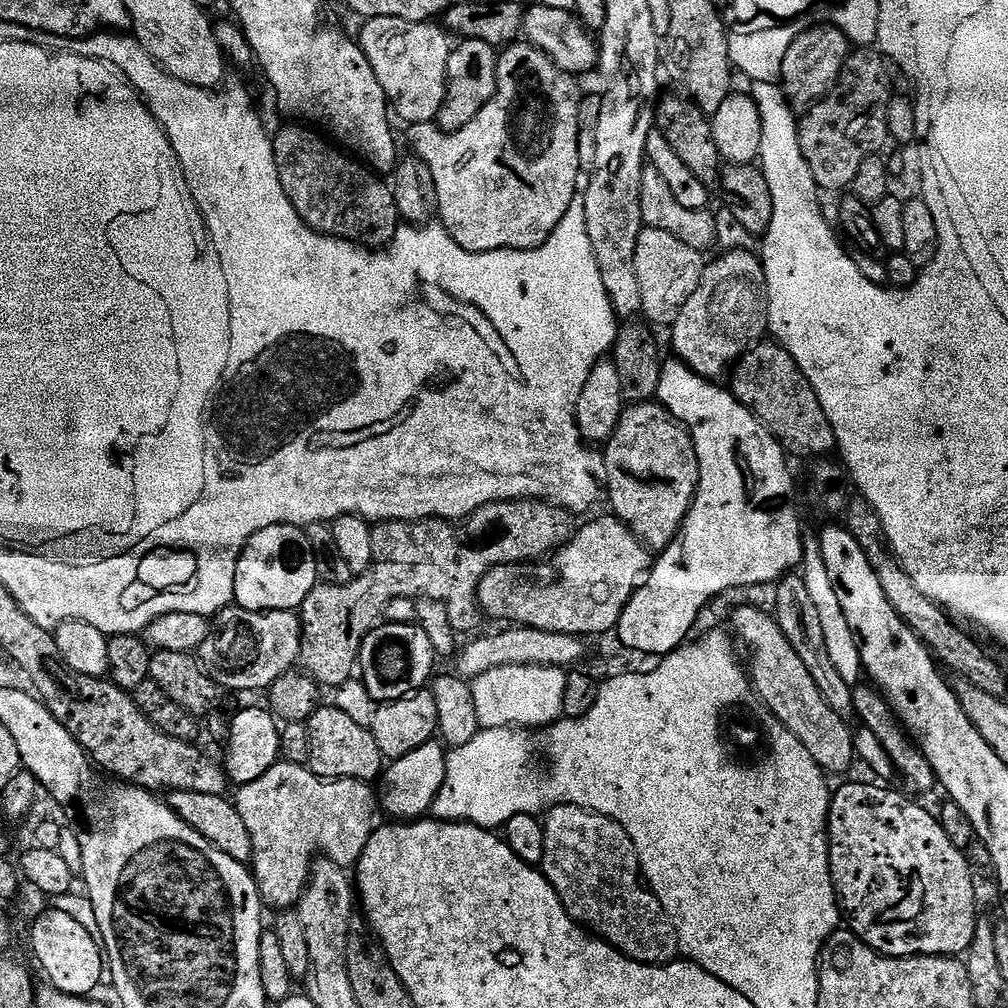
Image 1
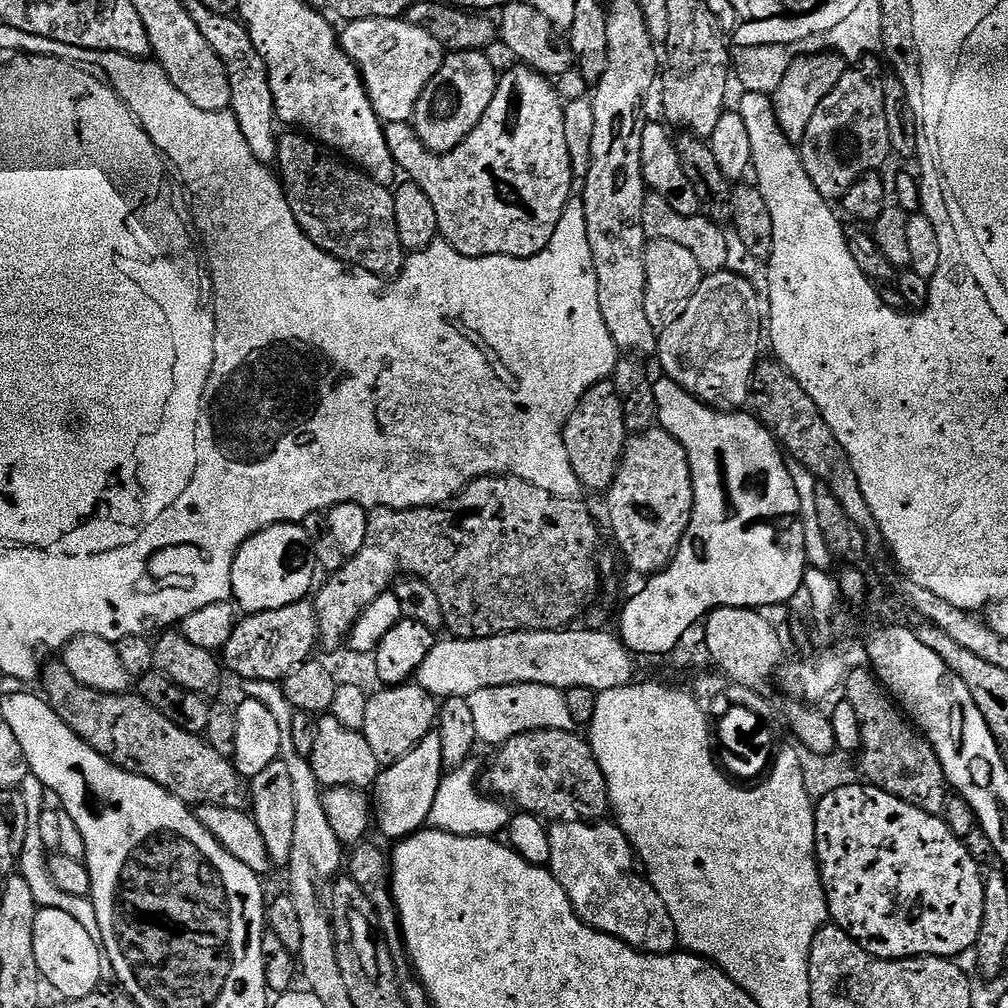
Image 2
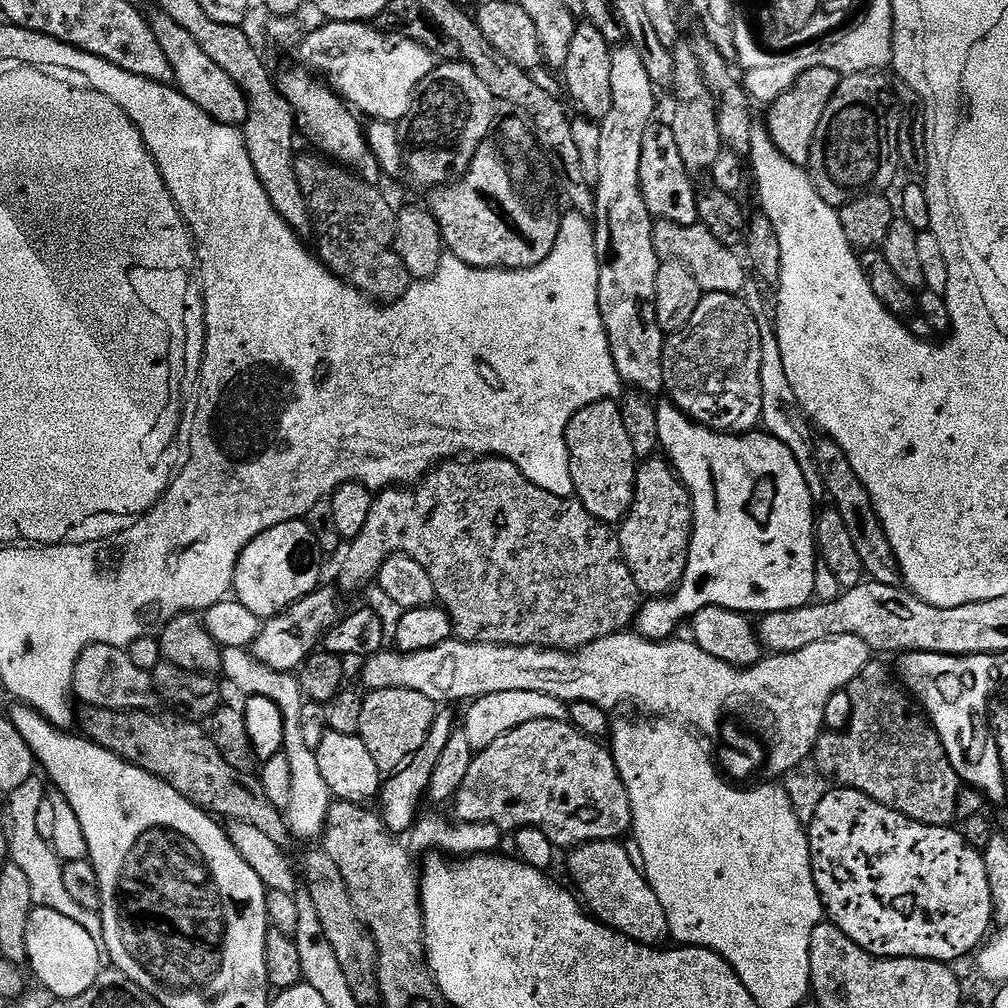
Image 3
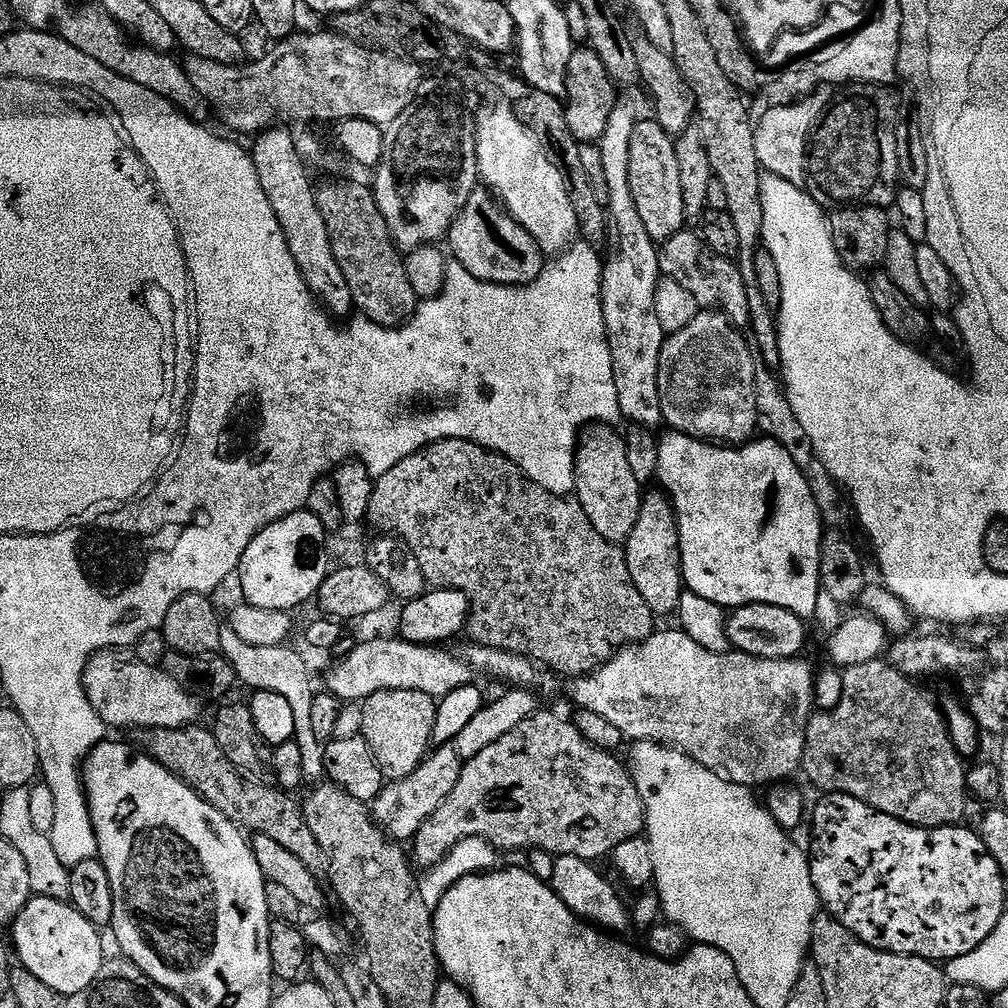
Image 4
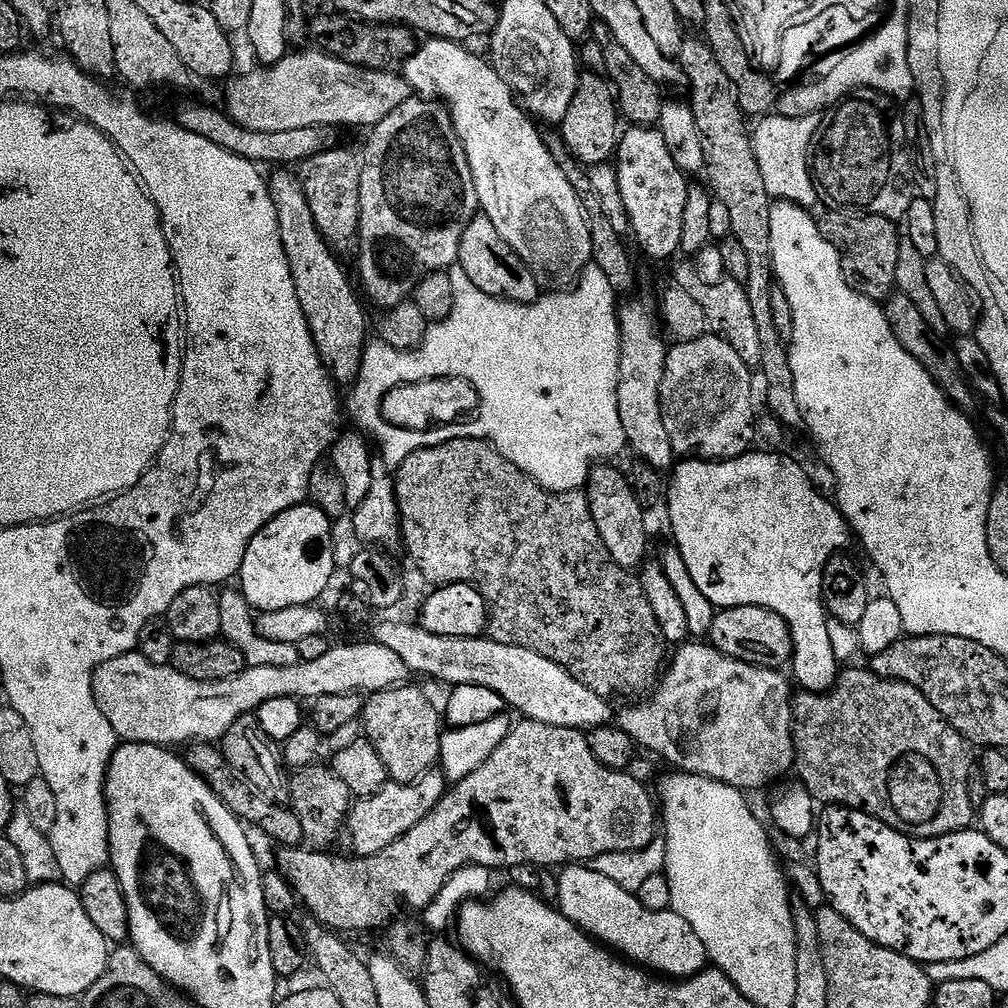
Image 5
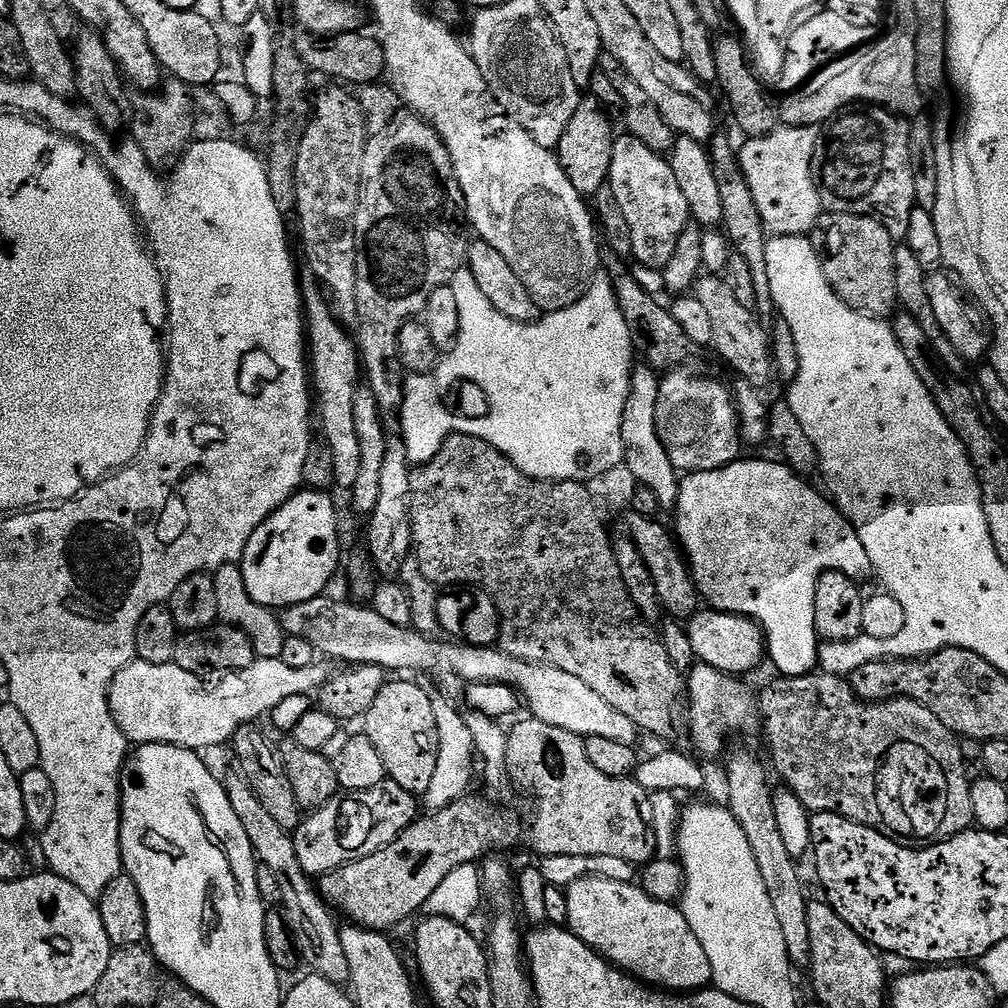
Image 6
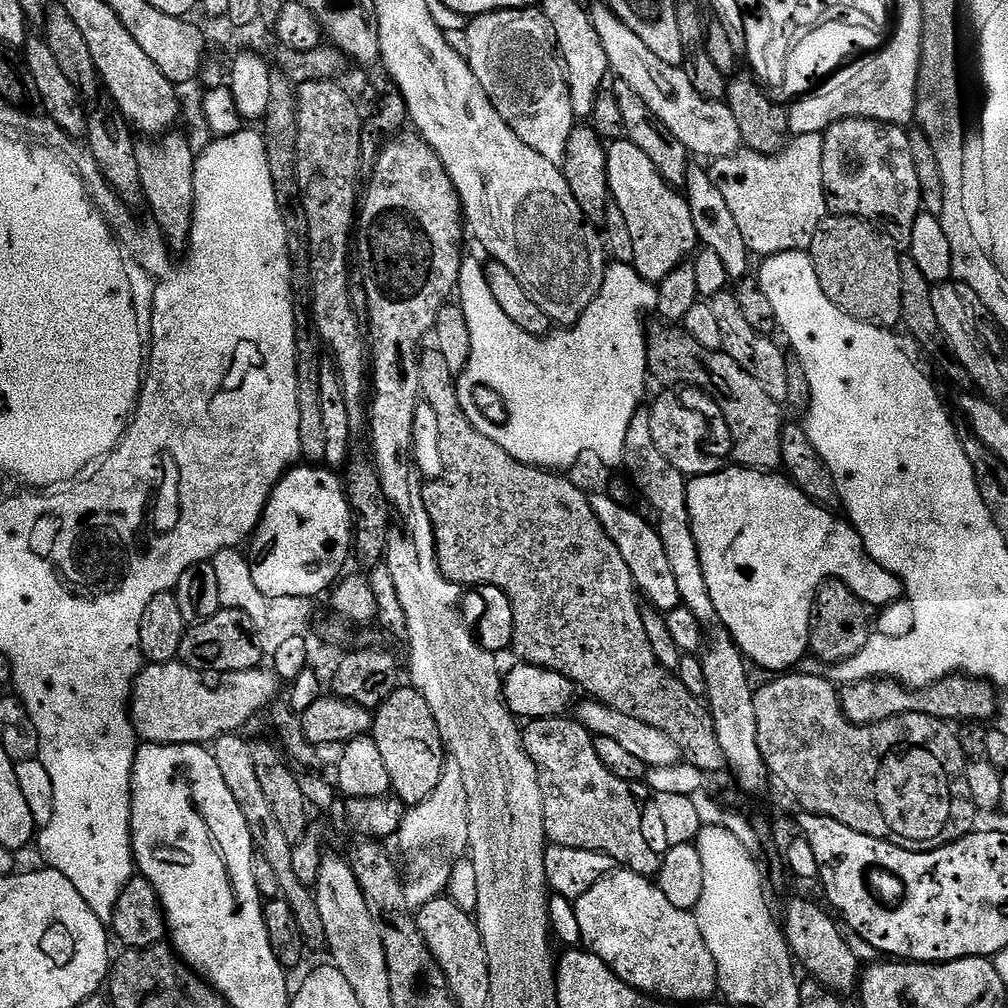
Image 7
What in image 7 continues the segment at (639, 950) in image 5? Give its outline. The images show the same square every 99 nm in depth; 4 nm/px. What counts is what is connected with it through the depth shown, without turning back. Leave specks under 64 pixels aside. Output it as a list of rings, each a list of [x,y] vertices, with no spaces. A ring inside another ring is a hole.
[[[613,870],[601,877],[590,890],[586,890],[575,900],[574,905],[583,947],[602,958],[602,962],[606,962],[606,966],[610,966],[610,970],[614,970],[614,974],[622,978],[622,982],[664,1002],[708,1000],[712,995],[717,995],[714,954],[710,954],[706,938],[702,938],[702,930],[698,930],[695,915],[691,911],[674,906],[658,884],[649,877],[639,876],[637,872],[627,870]]]

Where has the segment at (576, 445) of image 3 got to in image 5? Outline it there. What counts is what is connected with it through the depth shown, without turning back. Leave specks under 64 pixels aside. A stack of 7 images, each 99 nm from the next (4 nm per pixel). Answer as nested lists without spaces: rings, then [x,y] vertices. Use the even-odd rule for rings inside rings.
[[[608,462],[597,463],[588,476],[586,495],[590,502],[590,514],[594,514],[594,526],[598,526],[598,534],[602,534],[602,546],[610,550],[610,558],[614,558],[618,566],[636,570],[649,559],[648,528],[644,525],[646,512],[640,508],[634,496],[629,477],[625,473],[623,476],[612,466]]]

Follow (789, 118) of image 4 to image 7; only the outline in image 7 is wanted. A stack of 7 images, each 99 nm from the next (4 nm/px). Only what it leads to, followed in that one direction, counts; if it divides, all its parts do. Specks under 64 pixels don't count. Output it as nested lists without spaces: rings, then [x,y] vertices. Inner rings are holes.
[[[811,132],[789,139],[787,148],[775,156],[741,150],[734,156],[711,161],[709,177],[726,198],[753,257],[767,258],[810,248],[815,230],[829,215],[822,182],[823,149],[823,135]]]

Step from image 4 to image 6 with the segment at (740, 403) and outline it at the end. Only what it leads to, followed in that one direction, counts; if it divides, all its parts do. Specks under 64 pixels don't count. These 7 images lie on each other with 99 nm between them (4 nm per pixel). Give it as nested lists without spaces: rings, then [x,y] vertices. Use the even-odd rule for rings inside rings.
[[[681,366],[669,371],[660,381],[658,390],[658,438],[662,438],[662,446],[666,446],[666,454],[670,454],[670,462],[677,473],[709,472],[725,468],[741,459],[742,441],[740,439],[740,418],[736,410],[734,392],[720,380],[712,376],[699,376],[691,372],[688,366]]]

